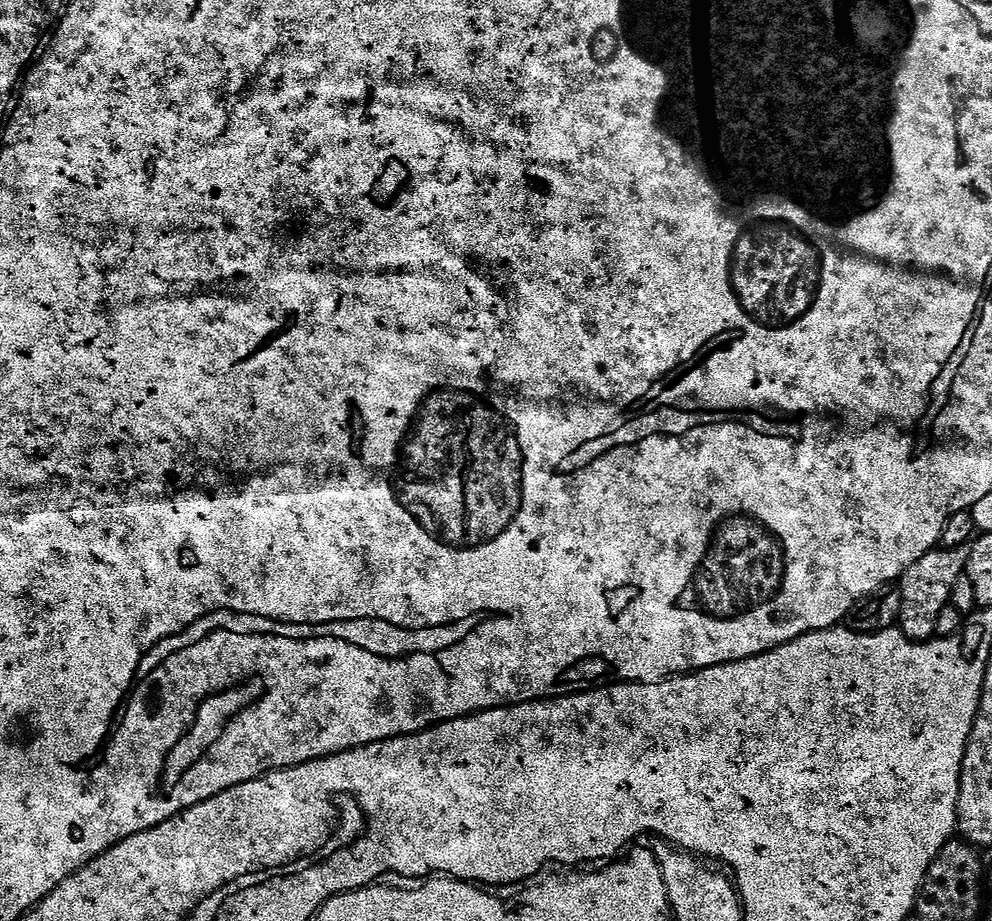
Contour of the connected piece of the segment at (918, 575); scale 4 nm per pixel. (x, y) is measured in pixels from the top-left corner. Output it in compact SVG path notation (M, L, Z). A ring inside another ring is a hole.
M945 548L933 550L925 554L921 560L914 562L904 571L898 581L898 591L902 598L902 610L898 621L899 631L909 640L928 642L936 636L938 622L942 610L947 604L953 603L952 591L956 584L961 583L960 575L968 568L968 548Z

